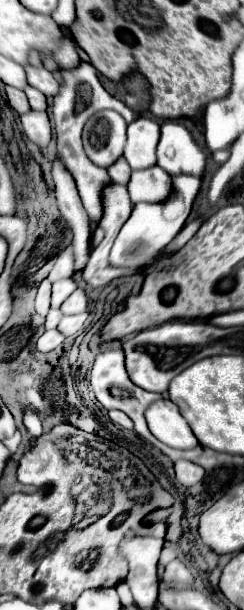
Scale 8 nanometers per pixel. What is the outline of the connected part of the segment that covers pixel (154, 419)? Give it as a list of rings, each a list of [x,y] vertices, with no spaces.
[[[170,399],[154,401],[146,409],[146,421],[150,431],[168,447],[194,449],[198,443],[190,425],[186,423],[186,419],[180,415],[178,407]]]

